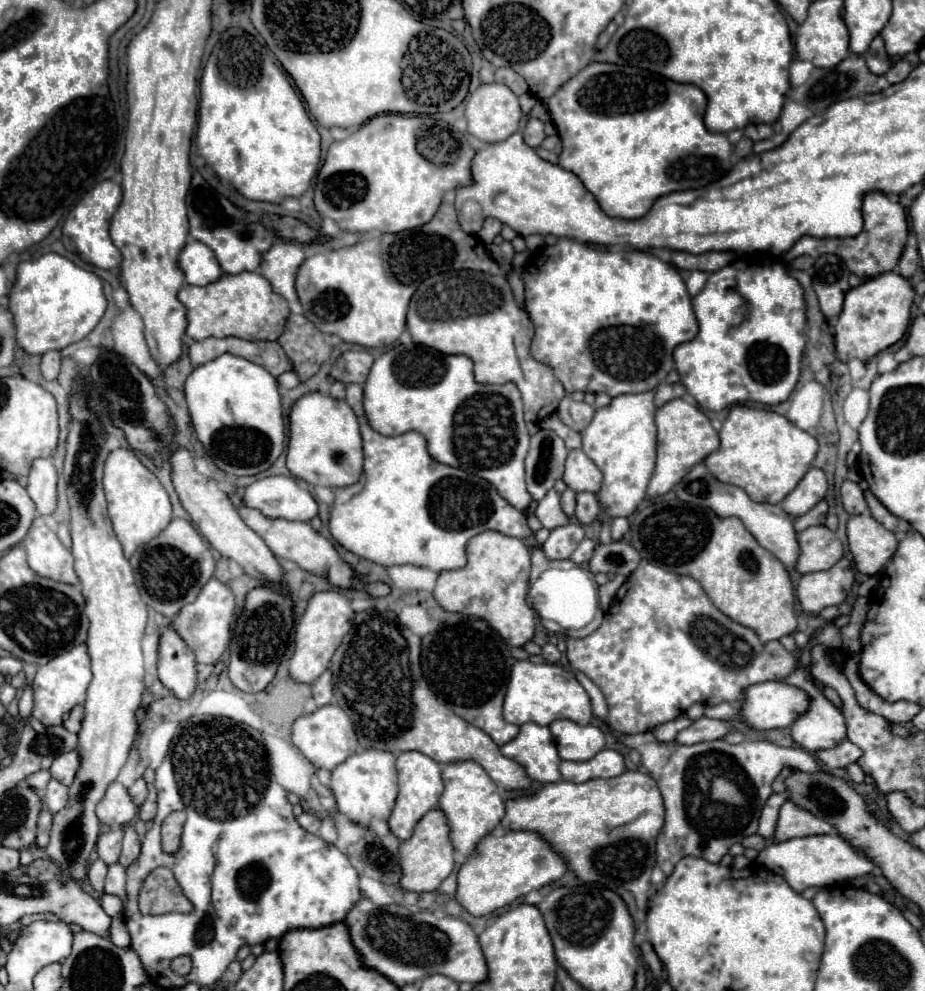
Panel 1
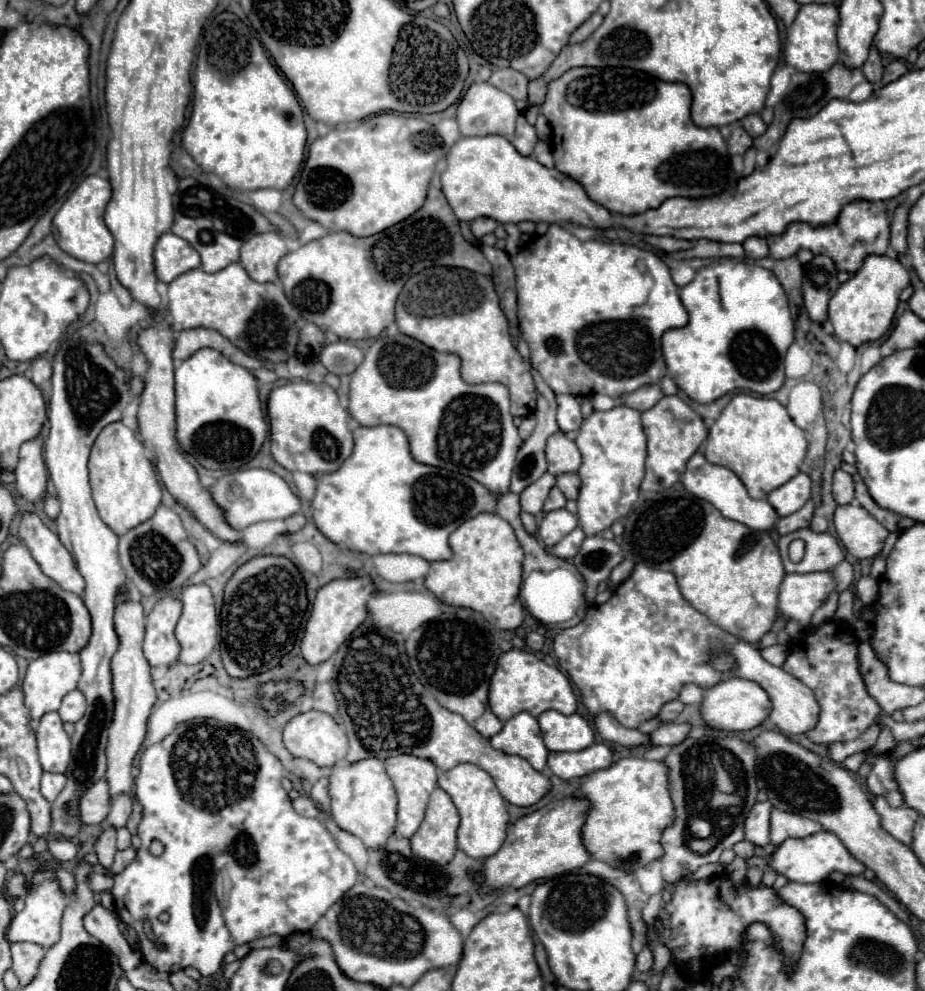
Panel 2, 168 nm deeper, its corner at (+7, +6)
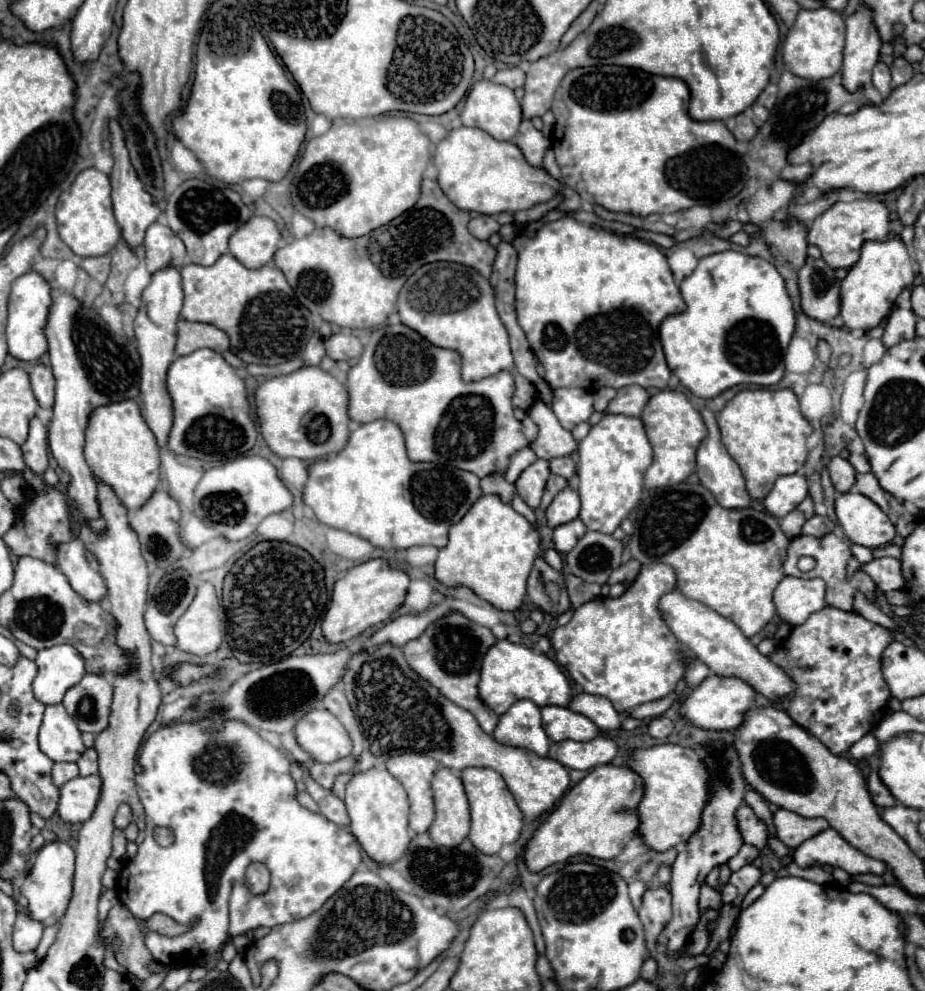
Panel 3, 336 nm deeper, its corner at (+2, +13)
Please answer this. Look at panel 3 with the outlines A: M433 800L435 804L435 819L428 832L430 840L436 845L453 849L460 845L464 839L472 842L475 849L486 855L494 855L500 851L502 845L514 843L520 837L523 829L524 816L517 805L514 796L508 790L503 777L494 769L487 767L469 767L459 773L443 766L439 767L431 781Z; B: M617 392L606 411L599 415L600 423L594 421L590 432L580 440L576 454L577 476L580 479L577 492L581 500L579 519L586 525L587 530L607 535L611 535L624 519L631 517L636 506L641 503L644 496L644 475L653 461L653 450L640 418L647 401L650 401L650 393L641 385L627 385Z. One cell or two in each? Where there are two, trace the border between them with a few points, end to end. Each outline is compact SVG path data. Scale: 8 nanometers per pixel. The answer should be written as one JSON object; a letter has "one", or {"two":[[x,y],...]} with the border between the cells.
{"A":{"two":[[458,773],[470,812],[470,826],[467,837]]},"B":{"two":[[605,412],[619,412],[639,417]]}}

